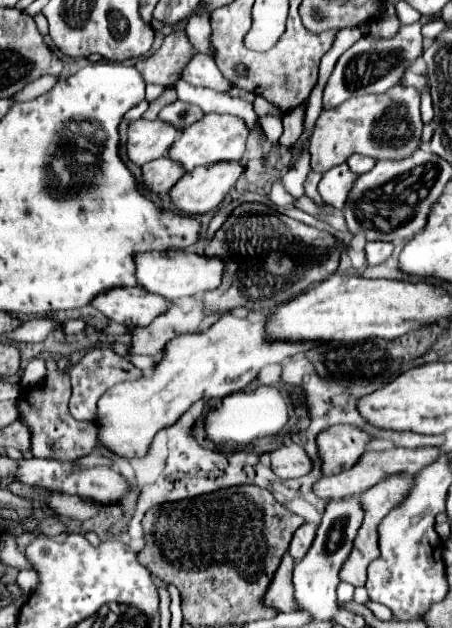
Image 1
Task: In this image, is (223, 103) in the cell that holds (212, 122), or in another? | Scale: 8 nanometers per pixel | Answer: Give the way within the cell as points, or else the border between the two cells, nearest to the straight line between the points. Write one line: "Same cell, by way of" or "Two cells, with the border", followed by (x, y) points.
Two cells, with the border (206, 114), (220, 113), (242, 117), (246, 121), (246, 124), (250, 126), (250, 130)

